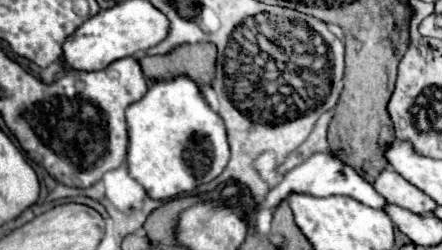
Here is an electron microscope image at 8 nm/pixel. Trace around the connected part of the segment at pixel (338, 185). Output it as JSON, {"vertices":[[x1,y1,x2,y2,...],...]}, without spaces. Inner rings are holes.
{"vertices":[[316,152,312,154,308,160,304,160,300,166,296,166,294,170,290,170,284,180,270,190,270,194,258,204,258,208,276,208,286,196,290,196,292,192,304,192,304,194,312,194,312,196,334,196,334,194,342,194,342,196,350,196,370,208,384,208,386,200,374,190,374,186,370,182,366,182,354,168,350,168,348,164,344,164,340,160,340,156,328,152]]}

